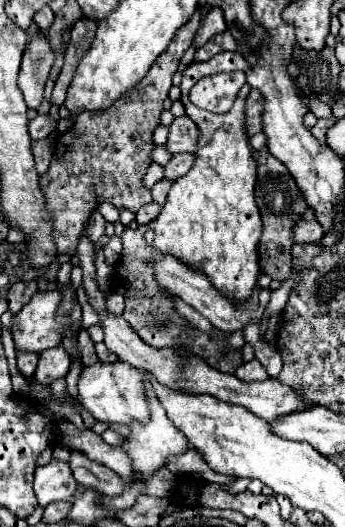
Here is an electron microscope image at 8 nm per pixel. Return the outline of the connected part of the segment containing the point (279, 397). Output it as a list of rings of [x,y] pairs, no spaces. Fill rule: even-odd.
[[[81,237],[79,247],[77,247],[77,257],[81,259],[81,269],[83,269],[83,287],[87,291],[89,303],[99,311],[101,315],[101,327],[105,331],[105,345],[109,351],[113,351],[121,361],[127,361],[129,365],[133,365],[135,369],[147,371],[151,373],[159,383],[177,389],[177,391],[187,391],[187,393],[207,393],[217,397],[219,401],[231,403],[231,405],[239,405],[245,407],[247,411],[251,411],[253,415],[273,421],[279,415],[287,415],[291,411],[299,411],[305,405],[311,405],[309,401],[303,401],[299,395],[295,395],[295,391],[291,391],[291,387],[279,383],[277,379],[267,379],[263,383],[245,383],[241,379],[237,379],[235,375],[227,375],[221,373],[213,367],[209,367],[201,357],[197,355],[179,355],[173,349],[155,349],[147,343],[143,343],[139,339],[139,335],[135,335],[135,331],[131,331],[129,323],[123,317],[115,317],[115,315],[107,315],[105,311],[105,295],[97,289],[95,283],[95,263],[93,263],[93,243],[87,237]]]

